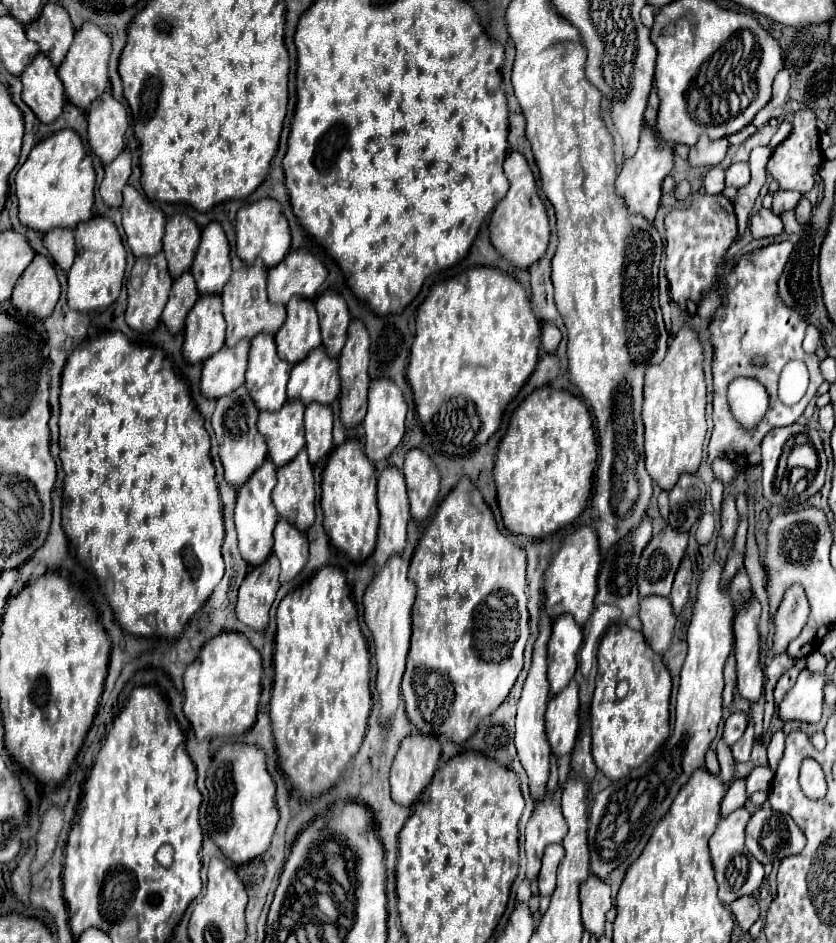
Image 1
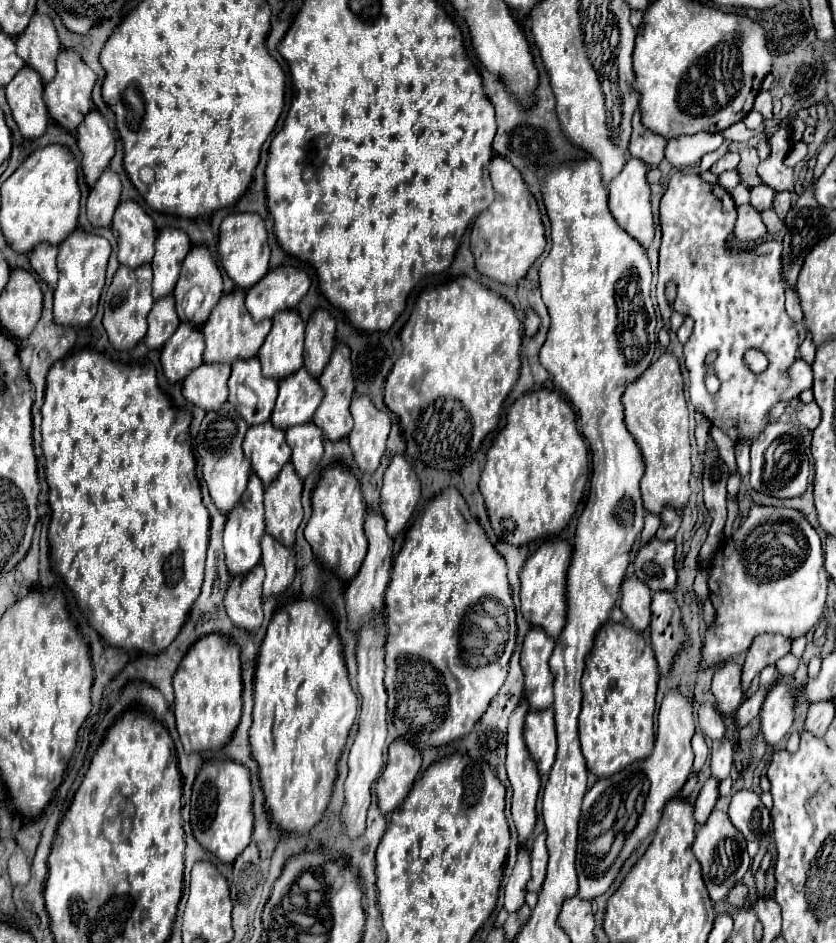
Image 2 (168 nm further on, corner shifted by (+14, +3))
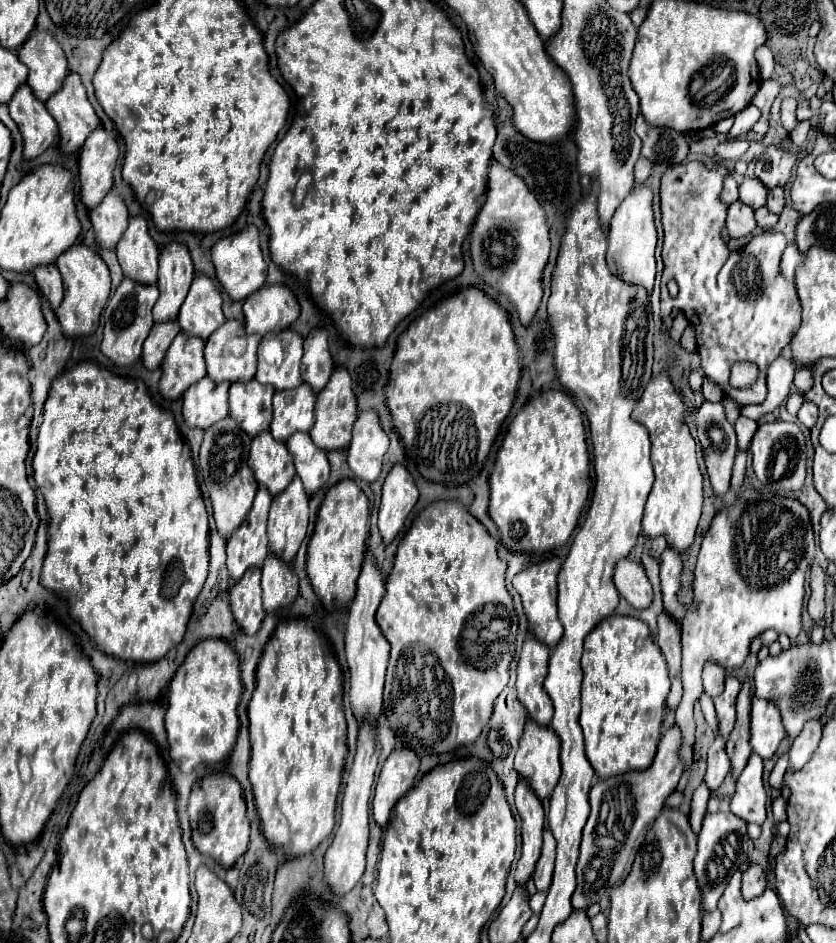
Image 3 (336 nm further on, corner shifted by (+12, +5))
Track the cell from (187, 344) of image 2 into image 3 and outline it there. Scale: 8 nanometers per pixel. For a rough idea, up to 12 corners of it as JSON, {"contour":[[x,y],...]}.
{"contour":[[178,333],[162,361],[168,401],[206,377],[204,343]]}

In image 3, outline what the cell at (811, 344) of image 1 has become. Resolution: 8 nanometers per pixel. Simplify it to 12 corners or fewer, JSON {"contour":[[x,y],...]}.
{"contour":[[788,243],[780,263],[786,279],[794,281],[794,269],[802,261],[802,253]]}

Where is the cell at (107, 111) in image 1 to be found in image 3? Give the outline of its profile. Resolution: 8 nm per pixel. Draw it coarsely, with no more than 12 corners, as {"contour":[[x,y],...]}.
{"contour":[[96,129],[78,157],[80,199],[98,207],[114,183],[118,143]]}

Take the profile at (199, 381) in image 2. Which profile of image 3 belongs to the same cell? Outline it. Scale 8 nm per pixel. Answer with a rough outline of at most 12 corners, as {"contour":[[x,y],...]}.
{"contour":[[208,377],[182,397],[186,425],[204,431],[228,415],[228,387]]}

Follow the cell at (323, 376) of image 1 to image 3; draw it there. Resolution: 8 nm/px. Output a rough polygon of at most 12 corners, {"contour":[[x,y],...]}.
{"contour":[[306,383],[274,395],[272,437],[286,443],[314,425]]}

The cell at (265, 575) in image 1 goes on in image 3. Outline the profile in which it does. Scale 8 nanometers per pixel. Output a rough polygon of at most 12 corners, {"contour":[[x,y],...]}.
{"contour":[[258,567],[230,589],[230,611],[248,635],[266,617]]}

